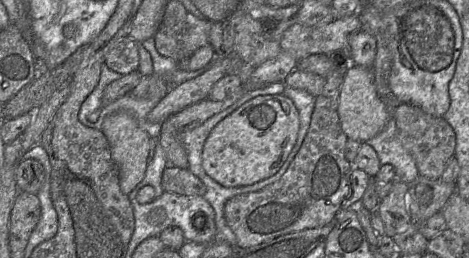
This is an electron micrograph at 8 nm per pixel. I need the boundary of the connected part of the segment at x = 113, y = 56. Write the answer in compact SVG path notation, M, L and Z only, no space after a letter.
M130 36L117 40L105 55L107 66L122 75L138 70L139 61L138 42Z

